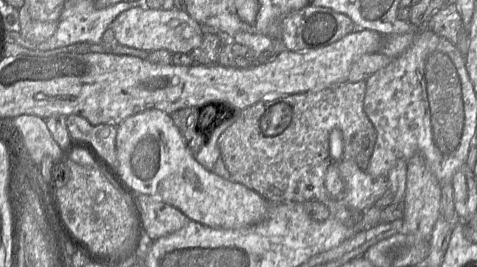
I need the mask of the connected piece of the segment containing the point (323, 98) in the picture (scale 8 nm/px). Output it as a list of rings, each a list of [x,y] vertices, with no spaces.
[[[365,81],[342,82],[334,86],[310,92],[291,94],[287,96],[273,97],[266,100],[260,100],[259,102],[253,104],[252,106],[242,111],[239,111],[237,113],[228,113],[229,117],[235,117],[235,115],[236,117],[227,124],[227,128],[220,135],[218,139],[218,147],[220,150],[220,157],[230,173],[231,180],[240,183],[246,186],[247,188],[257,192],[269,203],[281,203],[281,202],[304,203],[306,201],[311,201],[311,200],[319,201],[327,206],[327,208],[331,213],[331,217],[338,219],[346,226],[357,225],[361,219],[362,212],[352,209],[347,205],[345,205],[341,200],[341,196],[337,196],[337,198],[331,196],[331,193],[328,192],[326,189],[325,181],[326,181],[327,169],[334,164],[330,157],[330,147],[329,147],[329,136],[330,132],[333,129],[338,129],[342,134],[344,148],[341,160],[354,160],[357,166],[364,171],[369,166],[369,162],[373,154],[376,142],[376,130],[364,111],[365,92],[366,92]]]

